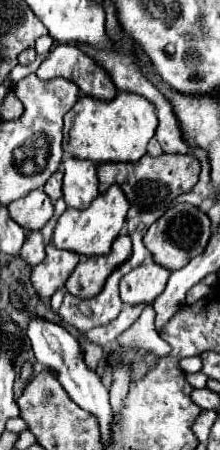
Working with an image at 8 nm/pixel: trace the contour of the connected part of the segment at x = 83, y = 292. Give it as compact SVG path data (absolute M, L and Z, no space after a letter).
M119 236L105 256L91 256L83 262L79 262L73 270L73 274L67 278L65 288L69 294L77 298L93 298L101 292L107 276L119 268L127 258L131 256L131 236Z

